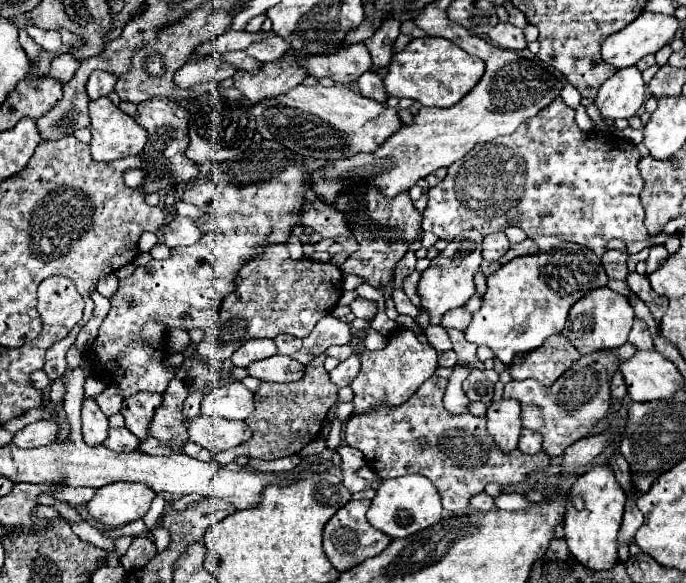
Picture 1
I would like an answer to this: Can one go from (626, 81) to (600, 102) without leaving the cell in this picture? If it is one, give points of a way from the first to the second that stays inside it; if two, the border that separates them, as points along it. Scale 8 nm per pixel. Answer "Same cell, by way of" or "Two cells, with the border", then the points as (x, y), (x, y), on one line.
Same cell, by way of (618, 96), (606, 90)

